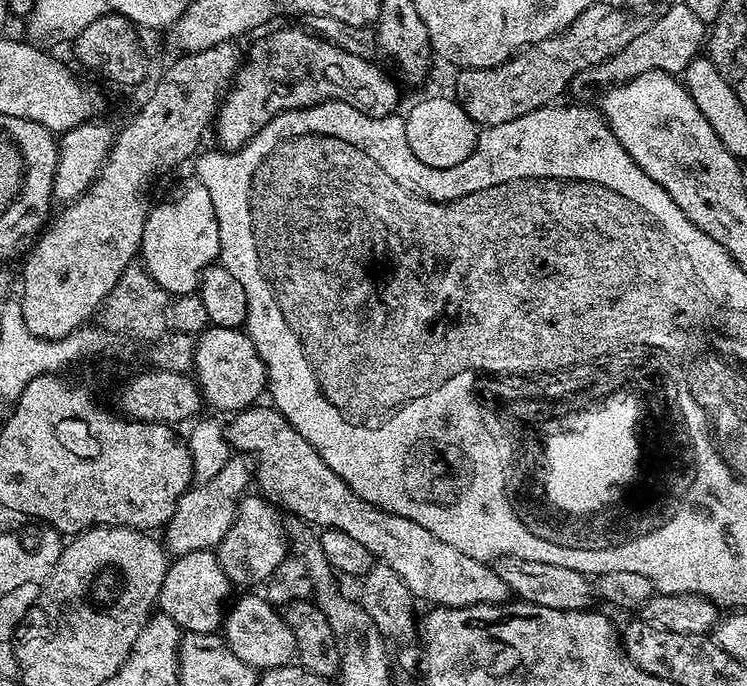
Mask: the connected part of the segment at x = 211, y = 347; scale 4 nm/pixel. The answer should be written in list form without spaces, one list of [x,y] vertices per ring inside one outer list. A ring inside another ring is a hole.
[[[209,326],[195,337],[196,349],[193,354],[191,371],[205,405],[217,408],[220,412],[235,414],[251,408],[268,386],[266,366],[254,350],[254,342],[247,331],[238,328],[218,328]]]

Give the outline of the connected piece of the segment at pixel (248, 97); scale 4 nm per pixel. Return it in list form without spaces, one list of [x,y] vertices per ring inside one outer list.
[[[303,27],[280,28],[277,32],[262,37],[249,52],[247,49],[214,117],[214,132],[216,128],[216,140],[220,143],[217,145],[224,150],[241,148],[250,138],[254,138],[254,134],[258,134],[258,130],[272,123],[279,112],[309,108],[315,104],[325,104],[328,100],[346,102],[362,110],[365,116],[391,116],[397,111],[397,81],[392,81],[378,65],[379,63],[370,60],[354,58],[354,54],[326,42],[313,32],[305,32]]]

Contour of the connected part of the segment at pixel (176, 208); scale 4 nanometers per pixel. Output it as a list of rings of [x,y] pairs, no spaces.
[[[189,178],[185,184],[180,184],[161,204],[151,205],[146,226],[142,230],[142,242],[140,243],[139,259],[144,269],[162,286],[162,290],[168,292],[169,297],[186,296],[197,291],[200,283],[200,275],[209,266],[217,263],[220,254],[220,235],[218,234],[218,218],[214,214],[214,202],[210,202],[210,190],[202,186],[200,181]]]

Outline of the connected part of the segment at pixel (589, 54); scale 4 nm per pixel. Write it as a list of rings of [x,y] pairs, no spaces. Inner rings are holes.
[[[604,2],[588,7],[564,32],[529,45],[494,68],[461,69],[456,78],[457,103],[477,125],[492,127],[555,103],[555,100],[583,72],[600,65],[618,50],[634,42],[648,28],[636,28],[628,36],[630,16],[623,7],[614,8]]]

